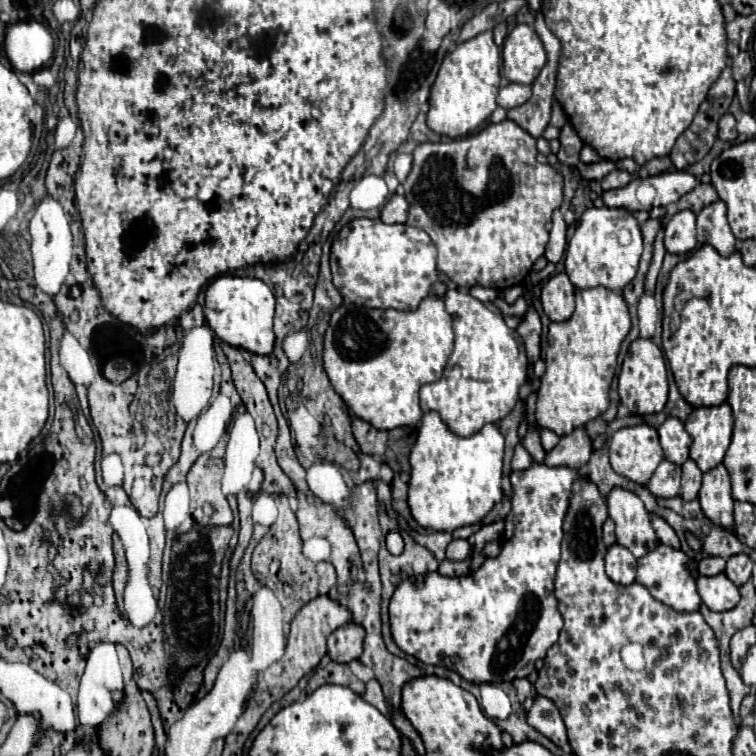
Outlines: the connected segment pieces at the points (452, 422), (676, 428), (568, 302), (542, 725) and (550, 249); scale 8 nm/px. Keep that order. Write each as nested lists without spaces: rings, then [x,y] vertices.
[[[450,288],[444,294],[444,304],[448,314],[452,316],[452,328],[456,334],[454,340],[454,350],[448,358],[448,364],[444,368],[444,374],[438,382],[432,384],[424,384],[420,388],[420,406],[424,412],[428,410],[436,410],[440,414],[440,418],[450,426],[450,430],[454,430],[458,436],[470,436],[474,432],[478,432],[478,428],[482,428],[488,422],[500,422],[518,402],[518,388],[526,378],[526,350],[520,342],[520,338],[516,336],[516,332],[512,328],[506,326],[504,318],[496,312],[492,312],[490,308],[486,308],[480,300],[468,296],[468,292],[458,290],[458,288]]]
[[[666,418],[666,422],[658,428],[658,436],[664,448],[664,458],[682,466],[688,460],[688,448],[692,442],[684,424],[678,418]]]
[[[566,274],[552,276],[540,294],[542,308],[552,322],[566,322],[574,314],[574,286]]]
[[[536,696],[534,706],[528,710],[528,724],[536,728],[540,734],[550,738],[558,748],[562,748],[568,742],[566,726],[562,722],[562,716],[552,700]]]
[[[556,210],[554,216],[552,216],[550,242],[548,242],[548,246],[546,246],[546,254],[544,254],[544,256],[548,258],[548,262],[558,264],[558,260],[560,260],[562,254],[564,254],[564,250],[566,250],[566,224],[564,224],[564,220],[562,220],[562,216],[560,216],[560,210]]]

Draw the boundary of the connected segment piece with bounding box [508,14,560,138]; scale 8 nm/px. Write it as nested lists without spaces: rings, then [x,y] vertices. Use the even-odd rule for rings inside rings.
[[[542,14],[536,16],[534,28],[536,28],[540,40],[544,42],[548,60],[546,60],[546,66],[542,68],[542,72],[538,74],[538,78],[532,84],[532,98],[526,104],[508,110],[508,118],[514,120],[526,132],[530,132],[530,136],[538,138],[538,136],[542,136],[544,128],[550,122],[550,110],[552,110],[552,94],[554,94],[554,82],[556,82],[556,70],[558,70],[560,42],[548,30],[548,26],[544,24]]]

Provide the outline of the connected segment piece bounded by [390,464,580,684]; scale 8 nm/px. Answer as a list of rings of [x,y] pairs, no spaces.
[[[532,464],[528,470],[512,472],[512,510],[504,518],[506,530],[502,540],[506,542],[502,544],[502,552],[496,558],[486,558],[478,570],[470,570],[466,576],[450,578],[428,572],[406,578],[390,600],[390,630],[396,646],[424,664],[460,672],[462,678],[476,684],[496,684],[528,676],[536,660],[546,656],[562,630],[562,616],[554,596],[554,576],[560,560],[562,524],[570,508],[572,484],[578,478],[580,470],[576,468],[550,468],[546,464]]]

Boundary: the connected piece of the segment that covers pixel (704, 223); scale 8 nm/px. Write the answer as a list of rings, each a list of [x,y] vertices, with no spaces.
[[[722,200],[706,206],[698,218],[698,242],[716,248],[720,256],[730,256],[736,252],[736,238],[726,220],[726,204]]]

